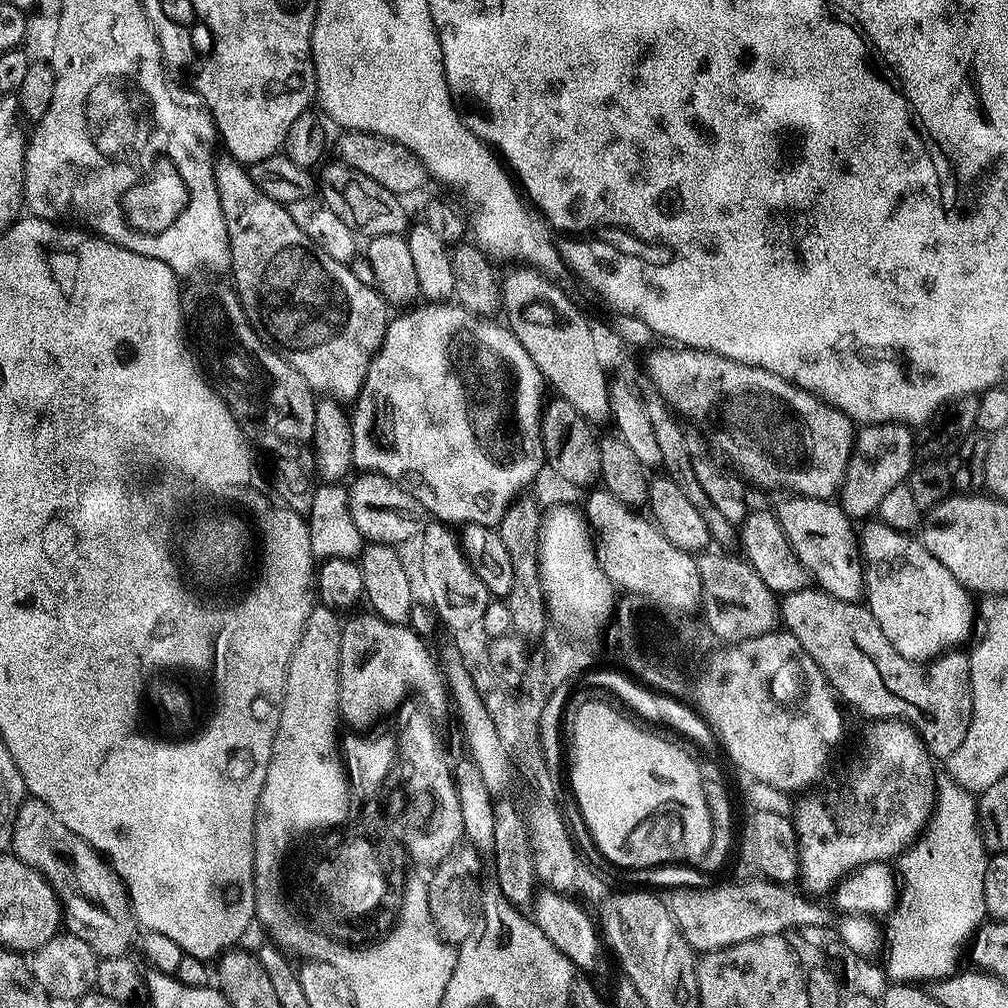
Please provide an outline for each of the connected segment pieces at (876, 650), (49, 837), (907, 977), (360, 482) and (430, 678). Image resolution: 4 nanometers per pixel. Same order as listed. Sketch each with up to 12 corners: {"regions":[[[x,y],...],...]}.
{"regions":[[[816,586],[779,601],[825,680],[919,732],[933,757],[972,717],[967,651],[898,654],[874,614]],[[25,799],[11,851],[70,844],[80,862],[72,924],[97,957],[123,956],[138,921],[105,857],[48,807]],[[913,844],[886,921],[886,976],[953,976],[989,857]],[[364,470],[347,485],[365,541],[397,546],[423,529],[401,484]],[[411,627],[340,630],[340,719],[372,728],[411,692],[445,691]]]}

